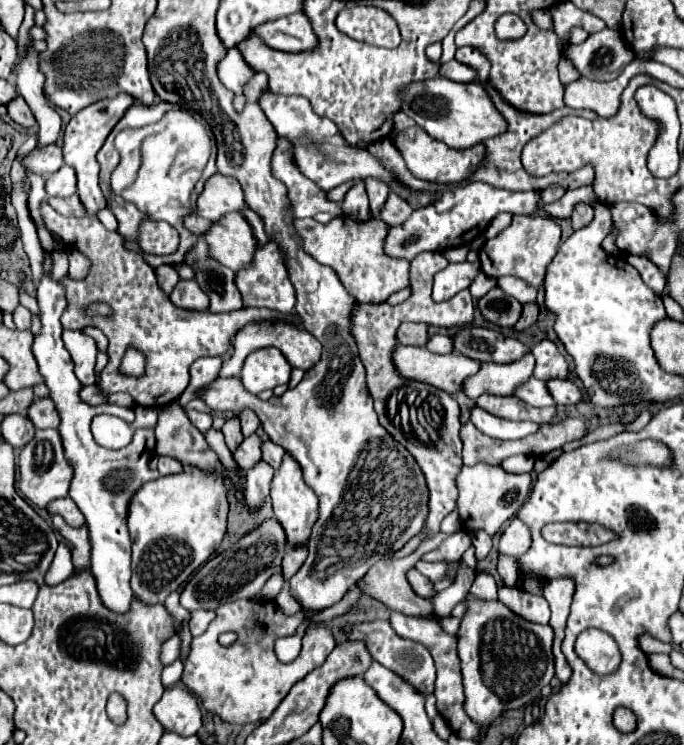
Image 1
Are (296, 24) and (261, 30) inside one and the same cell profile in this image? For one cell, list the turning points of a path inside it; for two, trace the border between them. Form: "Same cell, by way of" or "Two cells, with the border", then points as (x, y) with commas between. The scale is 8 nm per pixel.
Same cell, by way of (285, 29), (273, 26)

